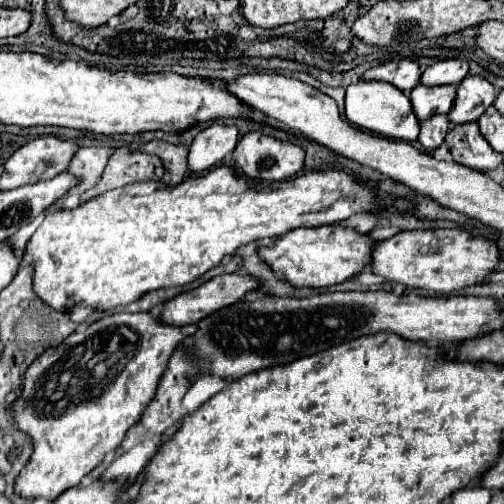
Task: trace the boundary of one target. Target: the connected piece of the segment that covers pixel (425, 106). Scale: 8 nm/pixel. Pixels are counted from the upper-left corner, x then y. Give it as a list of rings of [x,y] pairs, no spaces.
[[[417,84],[409,96],[411,96],[415,116],[423,120],[433,114],[447,114],[453,108],[455,94],[457,94],[457,86],[453,84],[433,86],[433,88]]]

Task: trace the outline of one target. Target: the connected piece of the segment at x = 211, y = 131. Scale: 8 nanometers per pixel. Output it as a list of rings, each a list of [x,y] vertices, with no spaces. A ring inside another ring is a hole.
[[[215,122],[209,128],[201,130],[191,142],[189,170],[205,172],[211,166],[219,164],[229,152],[233,152],[237,140],[239,140],[237,126],[225,126]]]

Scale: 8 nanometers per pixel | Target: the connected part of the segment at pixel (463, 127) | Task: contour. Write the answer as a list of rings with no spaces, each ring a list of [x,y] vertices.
[[[475,122],[455,124],[447,134],[445,142],[451,146],[453,160],[463,166],[469,166],[481,172],[491,172],[503,162],[503,156],[495,152],[487,144],[487,140],[483,140],[479,126]]]

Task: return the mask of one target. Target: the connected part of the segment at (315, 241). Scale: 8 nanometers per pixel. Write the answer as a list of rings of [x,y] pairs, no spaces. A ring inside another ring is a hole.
[[[339,224],[333,226],[317,226],[317,228],[297,228],[277,238],[277,244],[271,248],[261,248],[261,258],[269,262],[269,266],[281,274],[287,282],[297,288],[323,288],[341,284],[355,274],[361,274],[371,264],[375,240],[367,234],[361,234],[355,228],[343,228]]]

